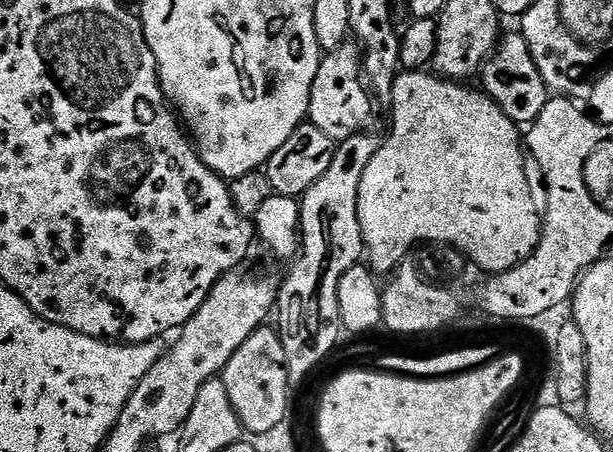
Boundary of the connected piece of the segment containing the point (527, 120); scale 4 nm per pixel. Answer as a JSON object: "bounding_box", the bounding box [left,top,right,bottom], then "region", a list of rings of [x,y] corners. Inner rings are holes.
{"bounding_box":[479,31,551,126],"region":[[[520,31],[507,32],[498,39],[497,47],[481,66],[479,81],[481,80],[482,85],[480,84],[480,87],[485,95],[493,98],[499,110],[507,114],[507,118],[511,118],[514,124],[528,126],[539,118],[543,106],[551,99],[551,93],[546,88],[531,58],[531,50]]]}

